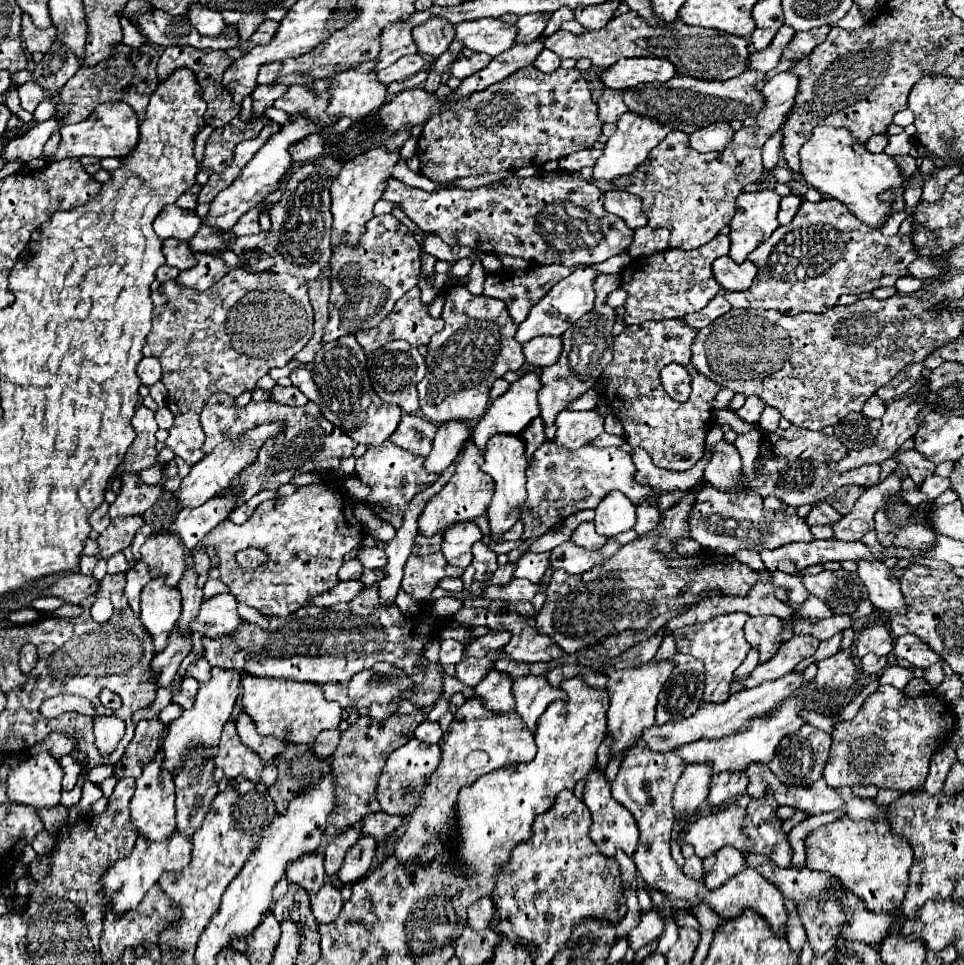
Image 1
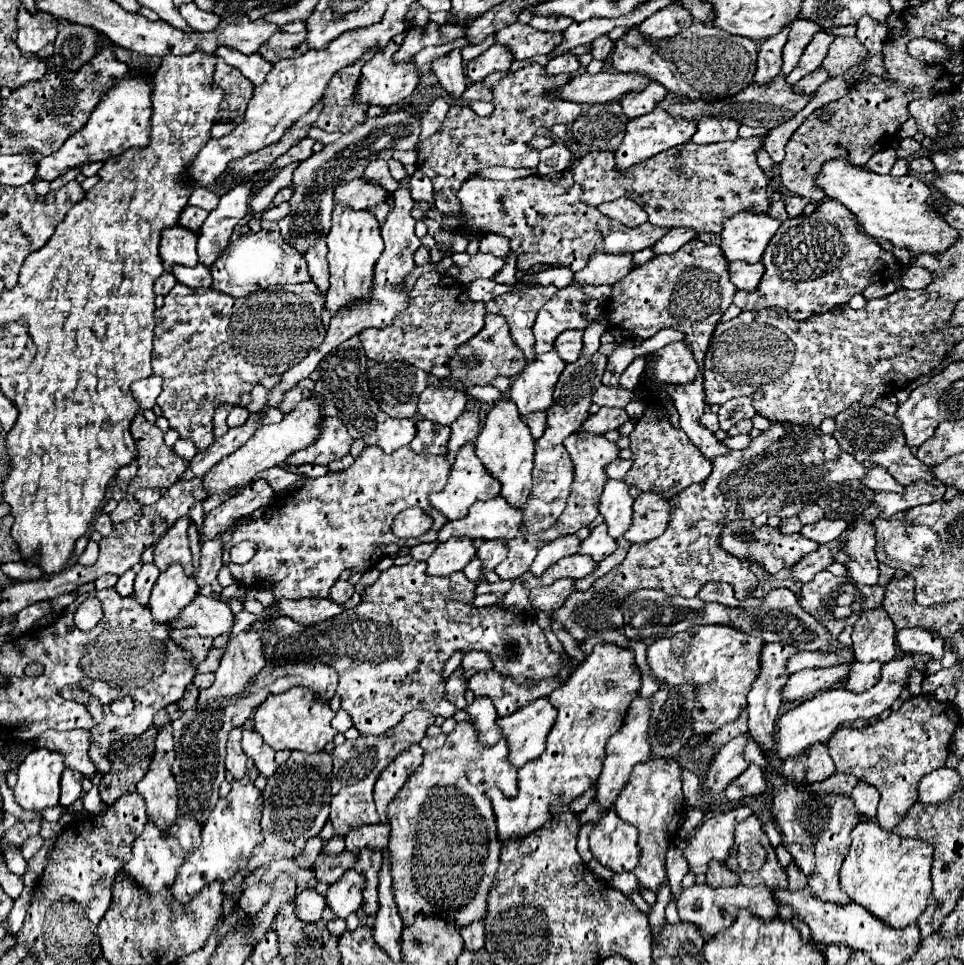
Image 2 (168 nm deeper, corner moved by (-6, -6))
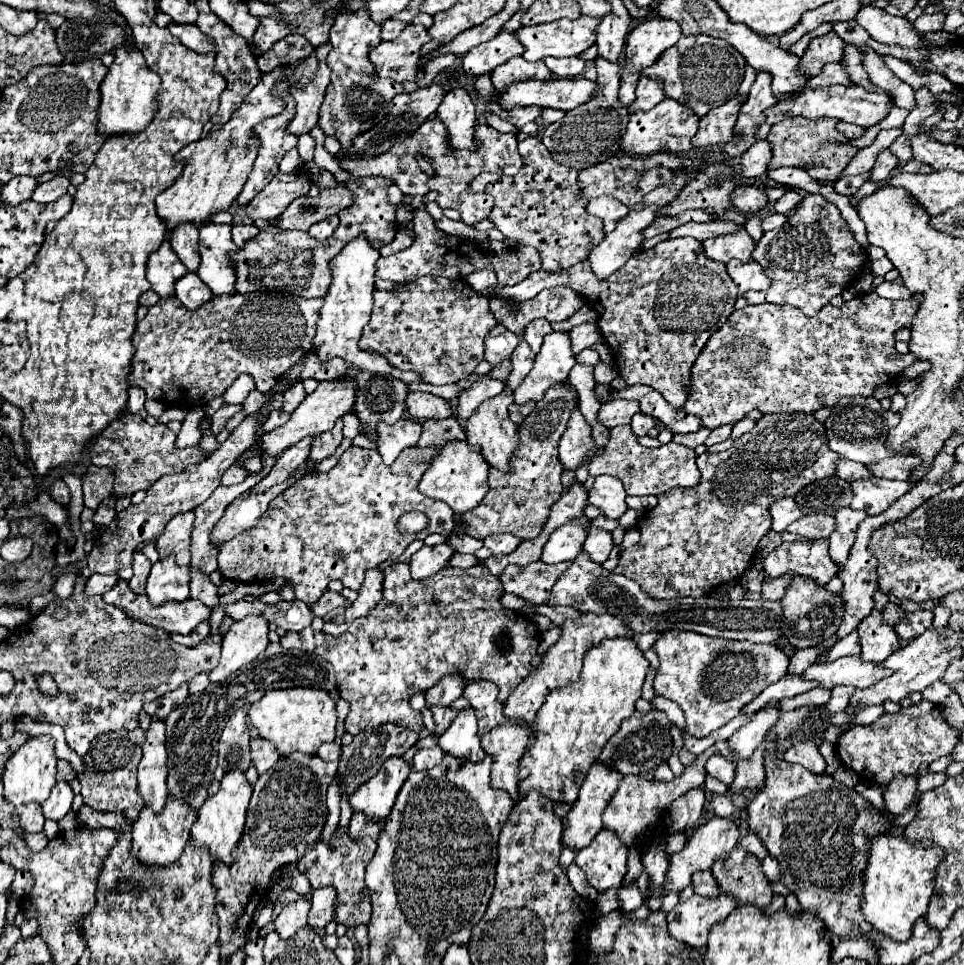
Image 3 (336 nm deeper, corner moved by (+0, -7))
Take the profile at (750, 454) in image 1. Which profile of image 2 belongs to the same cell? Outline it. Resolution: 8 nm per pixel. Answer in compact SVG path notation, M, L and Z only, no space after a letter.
M747 434L747 436L735 436L735 438L727 438L727 440L723 440L725 442L725 446L729 446L731 450L743 450L743 448L747 448L749 446L749 442L751 442L753 438Z

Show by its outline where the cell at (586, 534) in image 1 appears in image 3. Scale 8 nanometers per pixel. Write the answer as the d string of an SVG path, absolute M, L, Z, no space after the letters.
M591 527L589 531L589 537L583 545L583 551L591 553L591 559L595 563L603 563L609 553L613 549L613 539L611 539L611 533L605 531L605 529L599 529L599 527Z

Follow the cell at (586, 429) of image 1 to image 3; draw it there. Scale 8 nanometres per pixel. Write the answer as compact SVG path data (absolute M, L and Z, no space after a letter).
M609 401L601 405L599 411L599 423L603 423L607 429L613 429L617 425L629 425L631 417L639 413L639 403L637 401Z

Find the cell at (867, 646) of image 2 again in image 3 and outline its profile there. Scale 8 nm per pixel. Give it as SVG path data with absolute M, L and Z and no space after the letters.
M873 609L869 617L865 617L857 625L857 633L861 637L861 659L863 661L885 661L891 653L901 647L899 635L895 629L883 619L883 613Z

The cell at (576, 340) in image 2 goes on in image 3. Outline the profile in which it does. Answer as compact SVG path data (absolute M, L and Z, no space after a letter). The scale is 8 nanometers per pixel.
M593 321L593 323L583 323L583 325L577 325L569 331L569 337L571 337L571 343L573 343L573 353L579 353L591 345L595 345L599 339L601 339L601 333L599 333L599 323Z

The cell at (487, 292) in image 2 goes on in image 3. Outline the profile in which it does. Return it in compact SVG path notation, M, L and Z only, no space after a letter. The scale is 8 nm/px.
M687 237L667 239L663 243L657 243L651 249L635 253L621 269L617 269L605 279L597 277L591 271L589 261L581 261L579 265L565 269L563 273L547 273L541 269L533 273L531 277L527 277L525 281L521 281L519 285L515 285L515 289L503 289L503 293L507 293L507 297L515 297L517 301L525 301L525 299L533 299L543 289L553 289L559 285L581 293L587 299L587 303L597 311L601 335L613 351L615 367L619 375L623 377L623 381L627 385L639 383L639 385L649 385L657 389L677 409L681 409L683 401L687 399L687 393L683 391L683 387L689 381L691 365L699 357L711 333L727 321L739 297L739 289L727 275L725 263L719 263L719 261L715 263L707 259L703 253L701 241L687 239Z

